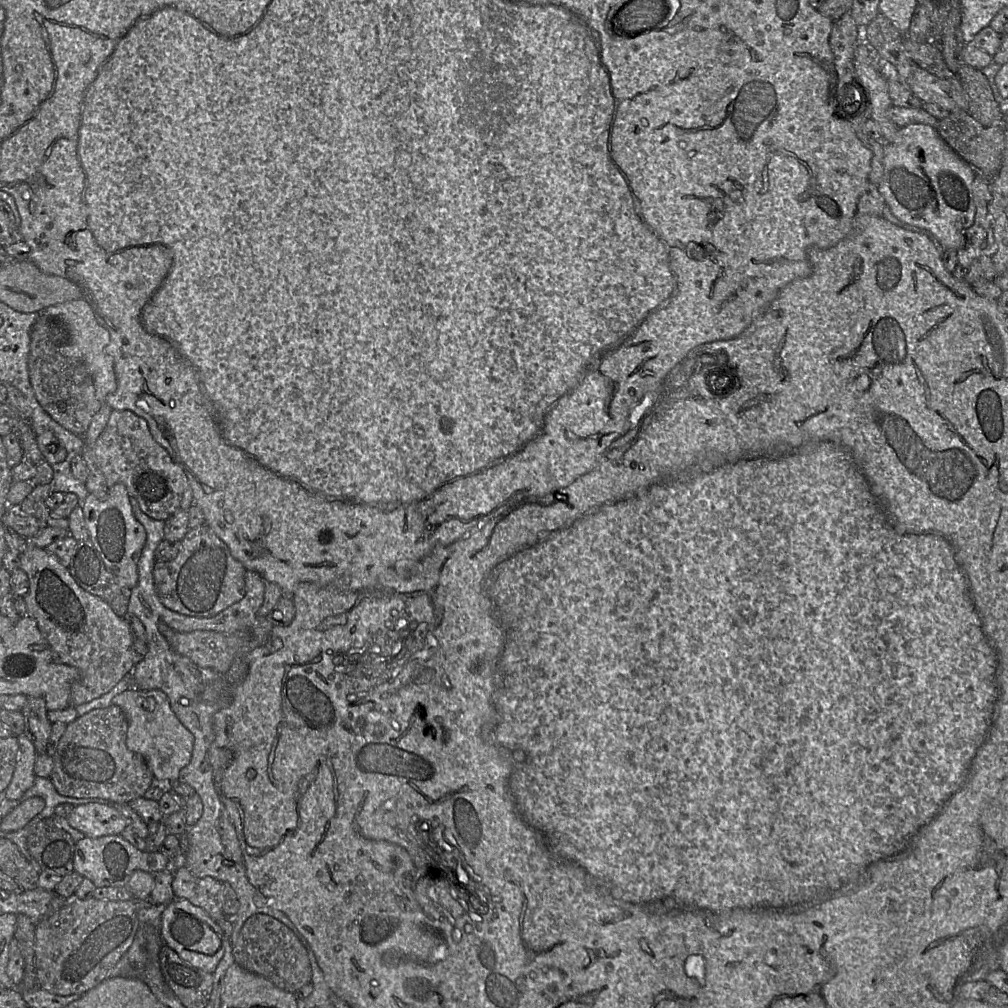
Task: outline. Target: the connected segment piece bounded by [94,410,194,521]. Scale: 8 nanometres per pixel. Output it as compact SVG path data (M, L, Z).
M113 410L94 444L96 463L108 487L123 484L147 516L166 521L180 510L189 510L194 499L187 475L166 449L152 437L148 424L131 411Z

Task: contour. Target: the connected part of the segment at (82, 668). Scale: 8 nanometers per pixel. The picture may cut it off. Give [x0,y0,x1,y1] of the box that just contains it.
[19,542,138,706]

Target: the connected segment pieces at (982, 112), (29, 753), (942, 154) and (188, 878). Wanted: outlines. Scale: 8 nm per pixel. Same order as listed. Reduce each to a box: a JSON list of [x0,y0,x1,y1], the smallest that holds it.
[[955,62,1003,127],[5,733,37,800],[877,123,976,250],[172,866,226,921]]

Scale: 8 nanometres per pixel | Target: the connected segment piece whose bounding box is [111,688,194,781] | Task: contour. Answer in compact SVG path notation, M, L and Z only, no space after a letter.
M131 688L115 696L111 705L120 707L125 713L128 720L126 746L144 758L153 777L169 781L178 779L180 770L191 760L194 736L173 712L167 695L159 689Z

